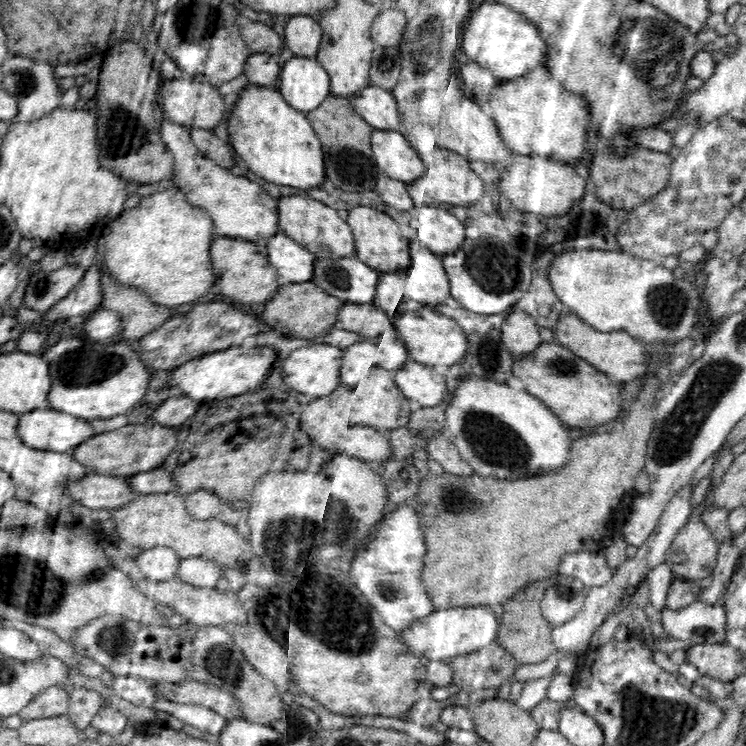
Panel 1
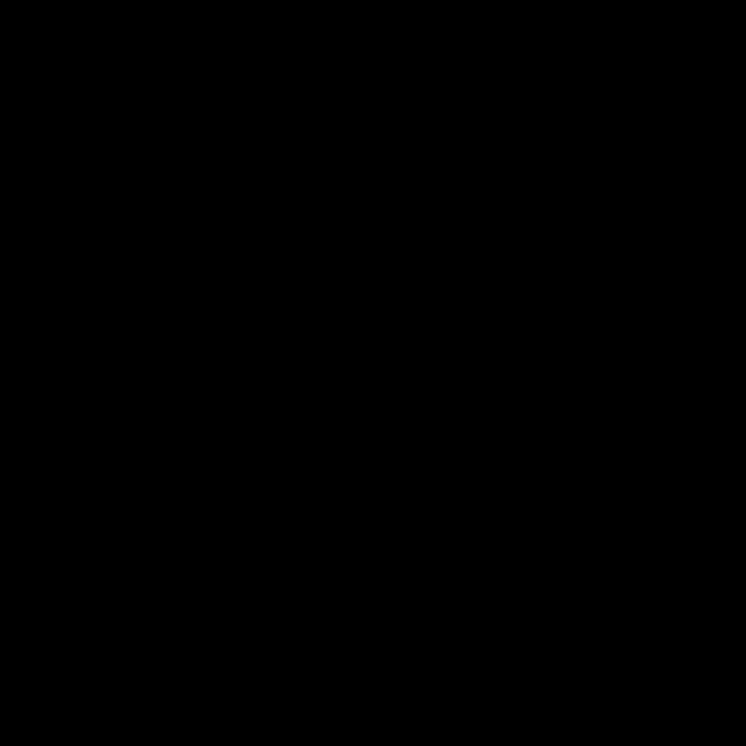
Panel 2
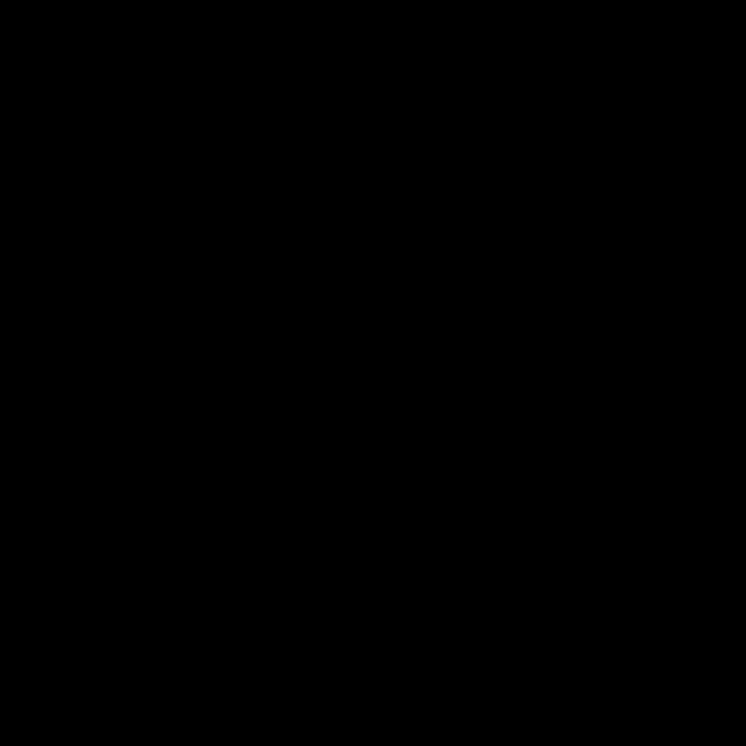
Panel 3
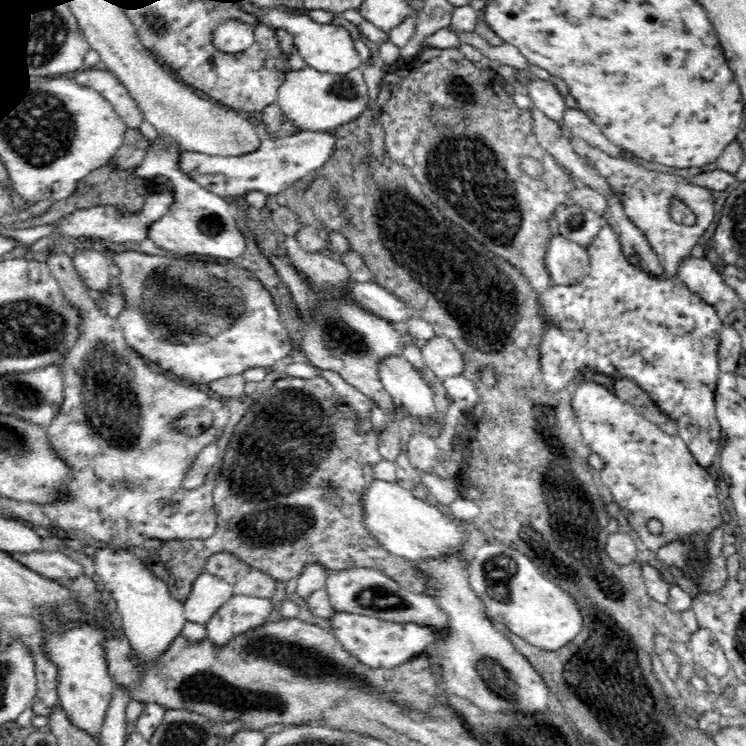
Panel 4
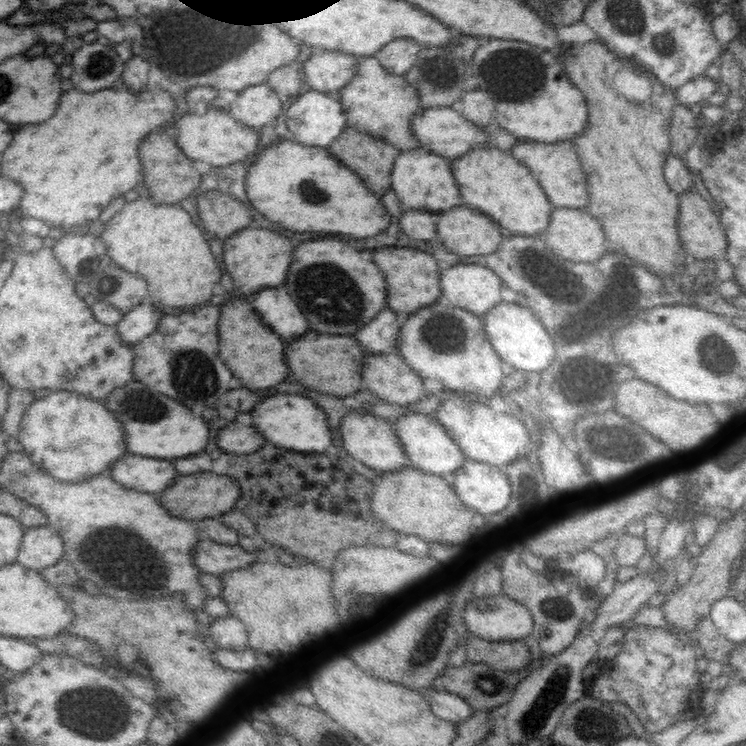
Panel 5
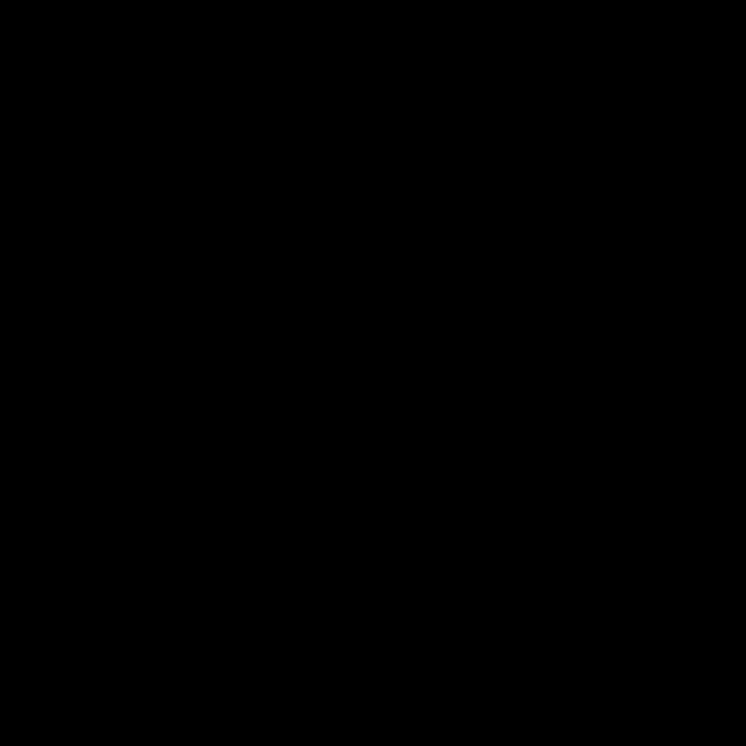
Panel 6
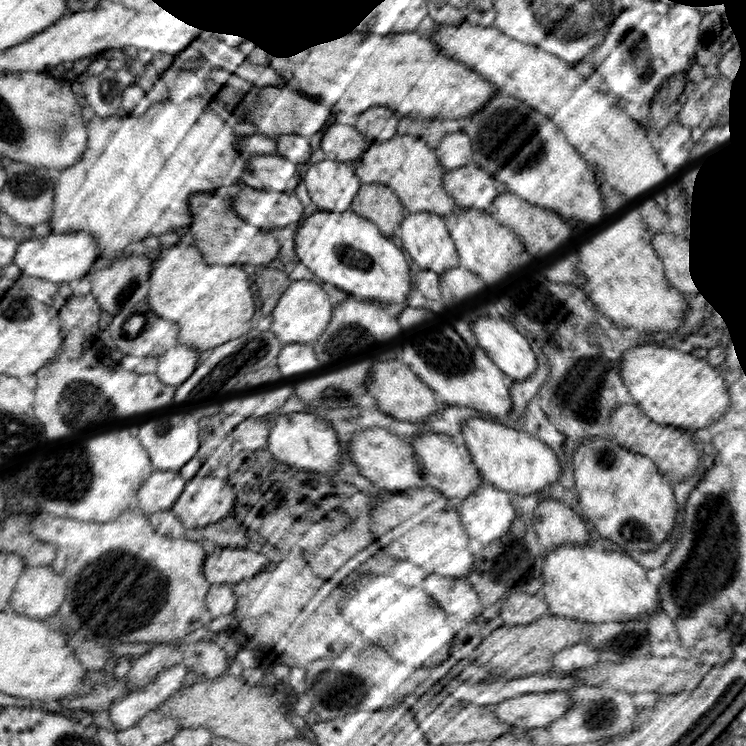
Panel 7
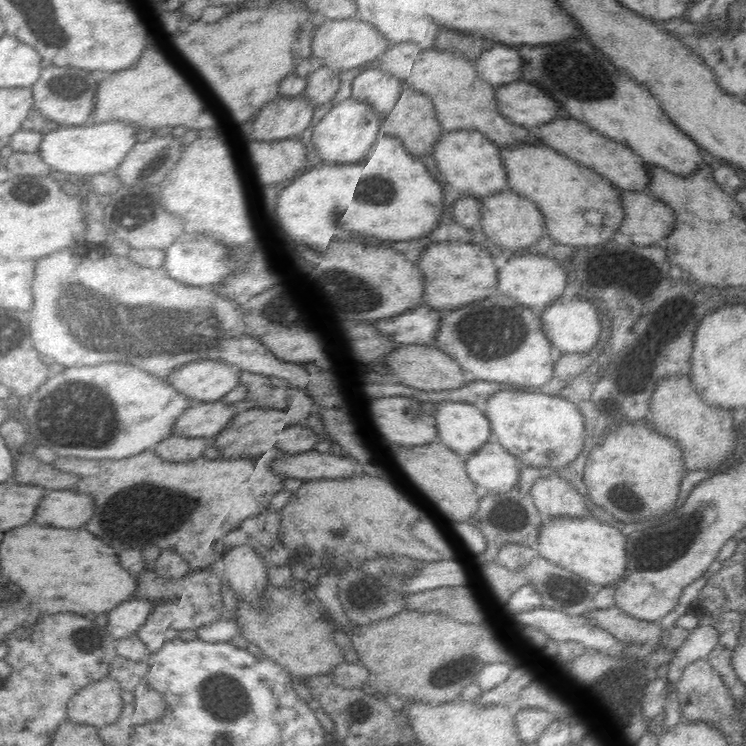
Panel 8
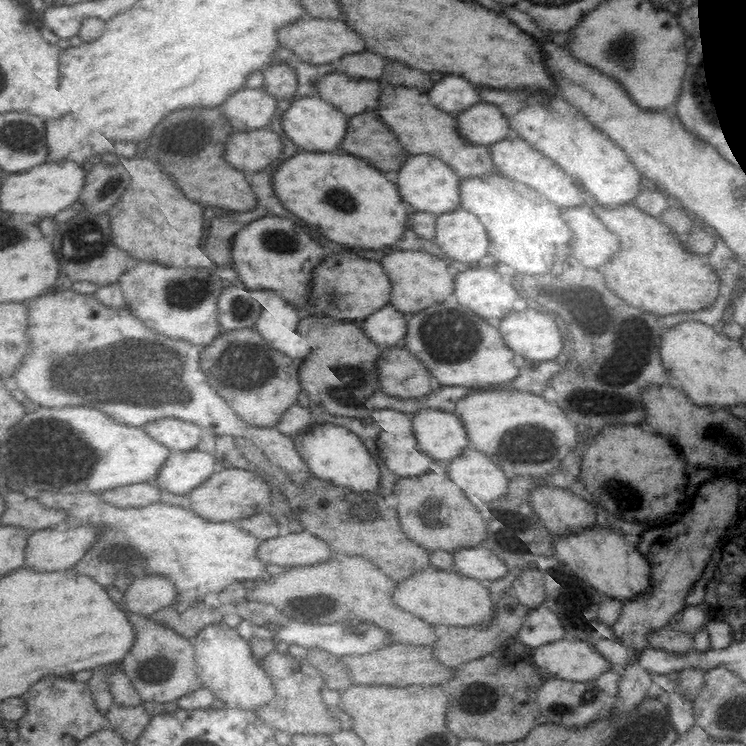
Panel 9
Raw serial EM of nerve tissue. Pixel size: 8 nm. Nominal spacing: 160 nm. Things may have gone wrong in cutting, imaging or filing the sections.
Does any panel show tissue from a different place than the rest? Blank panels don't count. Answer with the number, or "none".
4

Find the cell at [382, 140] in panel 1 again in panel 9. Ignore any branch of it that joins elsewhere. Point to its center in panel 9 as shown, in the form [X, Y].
[427, 185]

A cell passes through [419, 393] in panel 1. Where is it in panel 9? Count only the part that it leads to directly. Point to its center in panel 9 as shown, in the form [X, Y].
[482, 481]

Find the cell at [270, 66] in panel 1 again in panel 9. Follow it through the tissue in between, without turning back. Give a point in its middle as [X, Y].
[250, 109]

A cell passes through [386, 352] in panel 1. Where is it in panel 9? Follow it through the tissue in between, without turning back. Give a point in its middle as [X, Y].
[441, 435]

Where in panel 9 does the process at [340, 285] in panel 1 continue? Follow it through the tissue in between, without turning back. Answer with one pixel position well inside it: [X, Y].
[386, 328]

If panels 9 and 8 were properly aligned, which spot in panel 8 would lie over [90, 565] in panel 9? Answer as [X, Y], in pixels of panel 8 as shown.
[114, 522]

